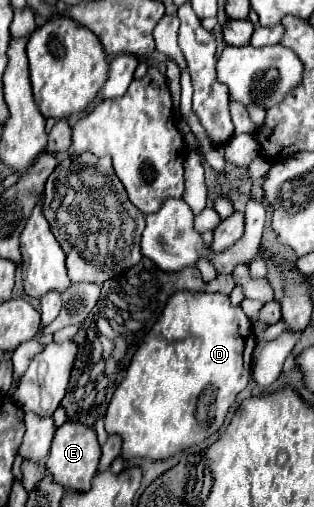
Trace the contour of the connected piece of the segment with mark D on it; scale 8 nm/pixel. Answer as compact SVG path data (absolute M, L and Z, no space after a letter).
M173 294L161 314L161 320L157 320L153 332L143 338L143 344L135 352L127 368L127 376L115 390L105 414L107 434L117 434L123 438L121 458L167 460L173 454L201 444L205 438L213 436L223 426L225 416L237 394L249 384L253 348L253 326L249 324L245 312L229 302L227 294Z

